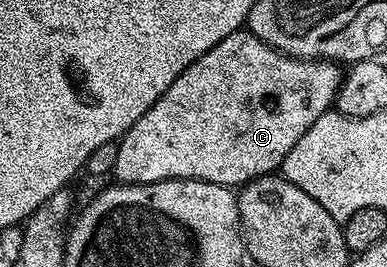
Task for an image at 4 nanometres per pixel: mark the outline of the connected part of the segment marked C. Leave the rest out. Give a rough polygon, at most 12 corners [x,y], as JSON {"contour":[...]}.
{"contour":[[237,30],[118,140],[119,183],[235,189],[332,110],[340,64]]}

